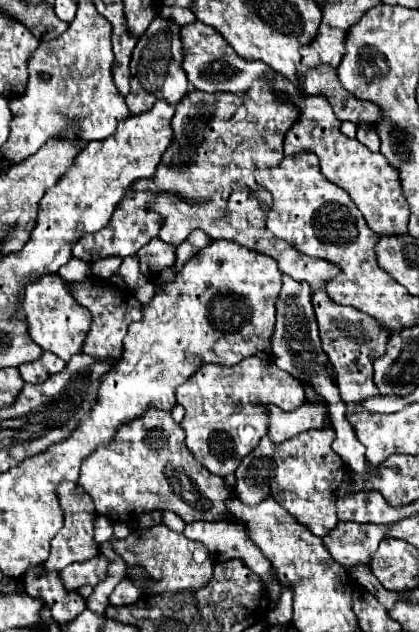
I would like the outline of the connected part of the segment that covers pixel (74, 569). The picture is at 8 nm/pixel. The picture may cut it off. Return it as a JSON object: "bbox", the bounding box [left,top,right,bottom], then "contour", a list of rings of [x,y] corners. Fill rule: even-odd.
{"bbox":[60,554,108,590],"contour":[[[98,554],[96,558],[90,558],[86,562],[72,562],[64,570],[60,570],[60,578],[68,590],[76,590],[84,584],[96,586],[106,578],[108,558],[104,554]]]}

